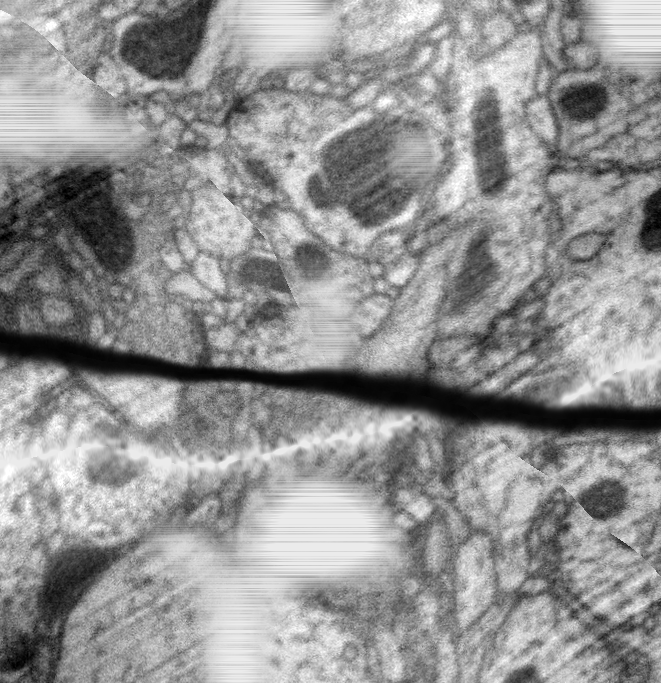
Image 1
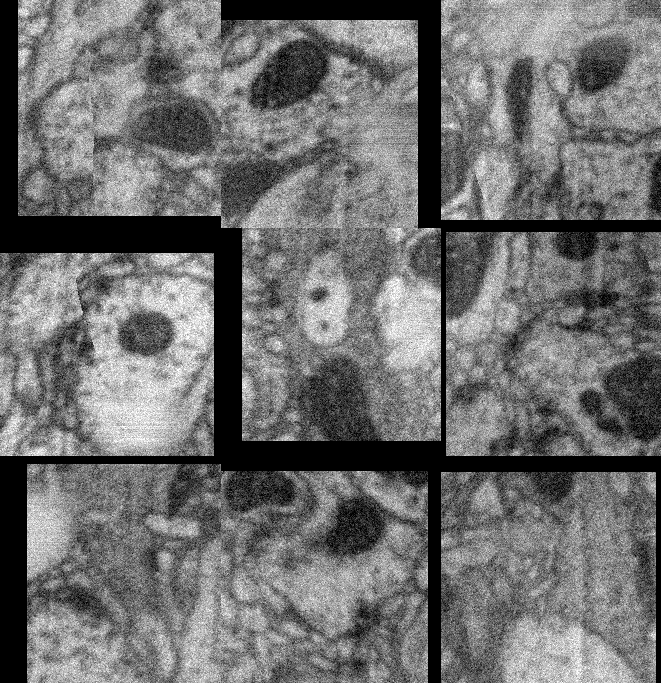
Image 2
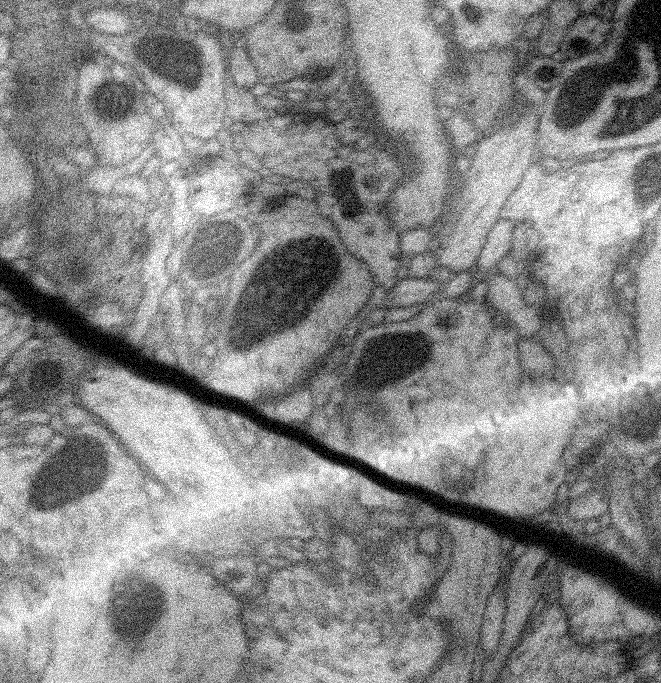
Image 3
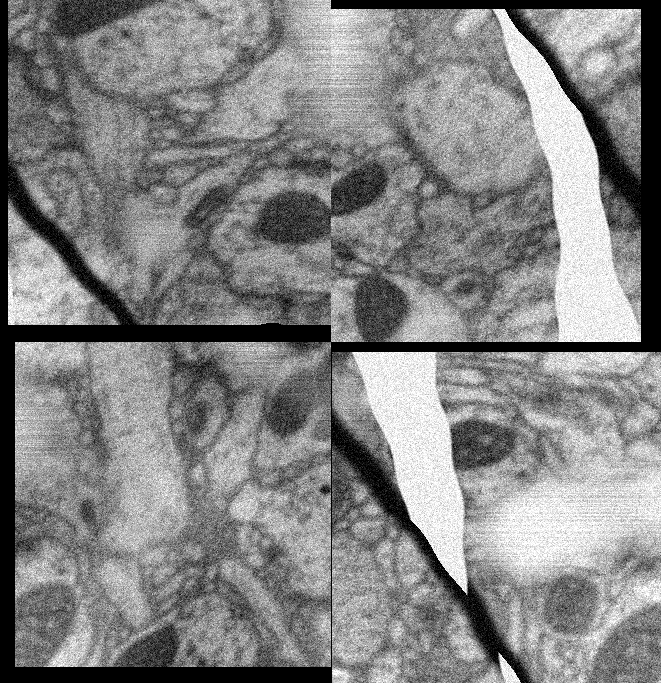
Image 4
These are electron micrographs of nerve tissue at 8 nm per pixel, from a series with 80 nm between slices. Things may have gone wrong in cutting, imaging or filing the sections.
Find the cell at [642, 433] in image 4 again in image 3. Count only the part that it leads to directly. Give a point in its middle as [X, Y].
[245, 76]

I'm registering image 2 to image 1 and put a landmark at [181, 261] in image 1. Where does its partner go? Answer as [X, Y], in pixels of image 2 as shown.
[626, 477]

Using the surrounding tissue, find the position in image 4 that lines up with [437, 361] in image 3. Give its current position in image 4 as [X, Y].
[184, 653]

